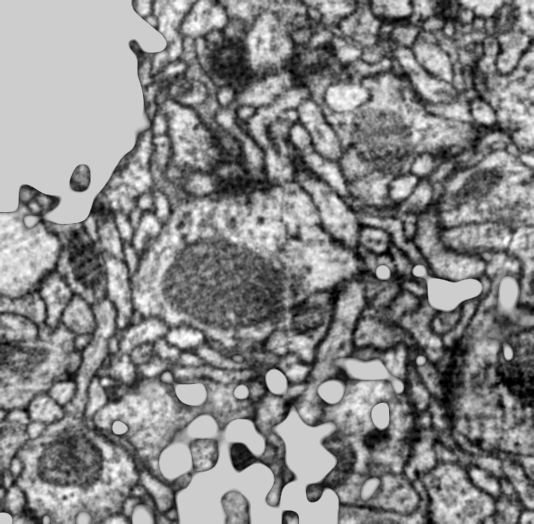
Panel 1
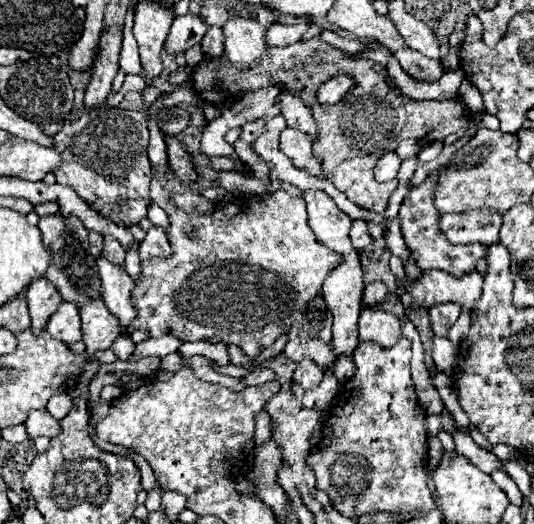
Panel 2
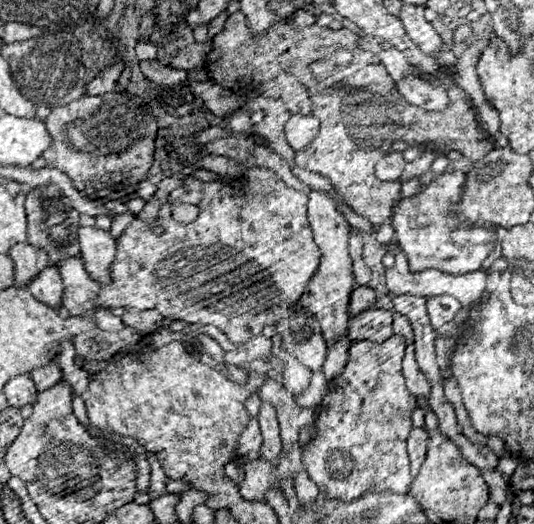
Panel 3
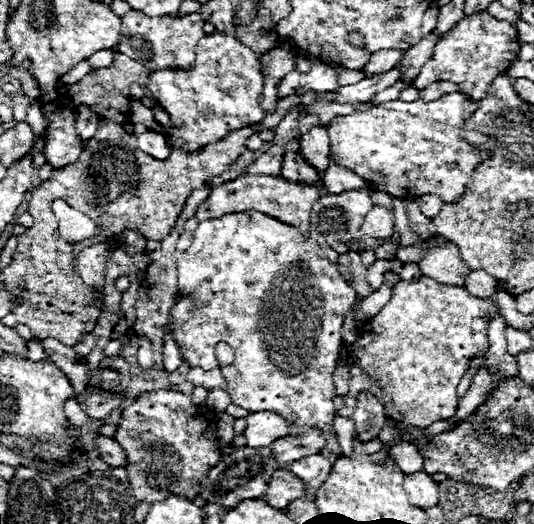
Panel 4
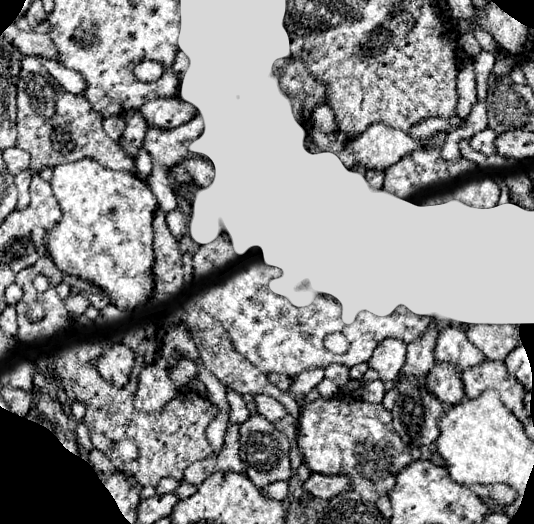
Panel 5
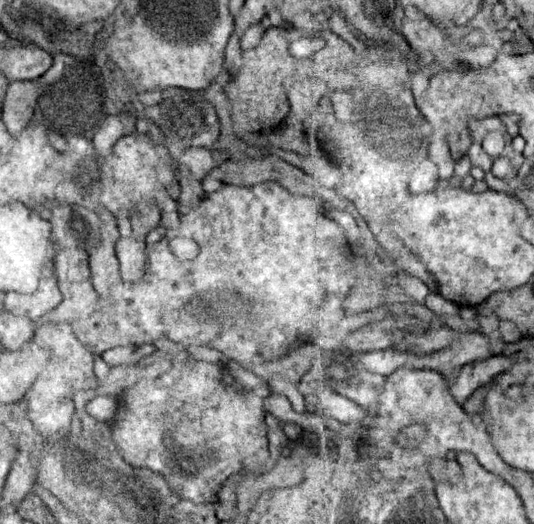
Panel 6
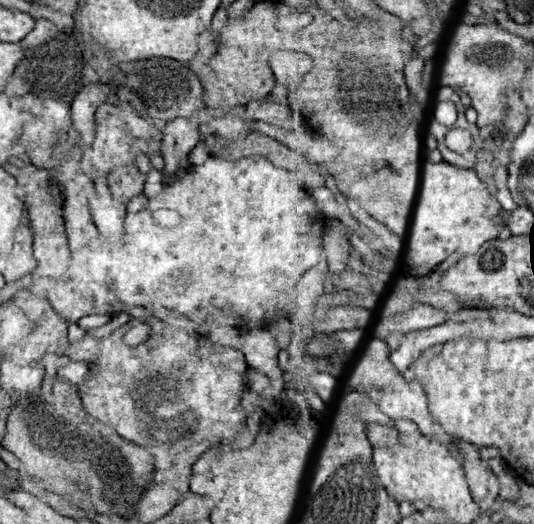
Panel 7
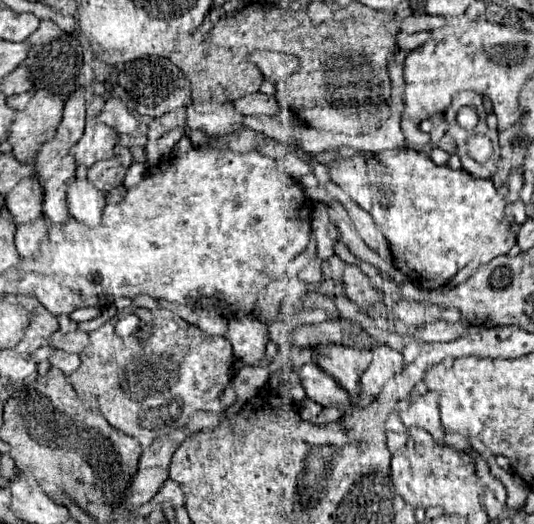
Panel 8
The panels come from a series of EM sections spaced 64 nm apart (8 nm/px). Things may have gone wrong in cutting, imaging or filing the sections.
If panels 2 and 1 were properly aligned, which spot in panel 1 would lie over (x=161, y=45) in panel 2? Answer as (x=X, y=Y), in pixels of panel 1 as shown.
(x=181, y=20)

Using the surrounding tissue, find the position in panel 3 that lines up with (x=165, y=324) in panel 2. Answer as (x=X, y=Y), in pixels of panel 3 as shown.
(x=150, y=296)

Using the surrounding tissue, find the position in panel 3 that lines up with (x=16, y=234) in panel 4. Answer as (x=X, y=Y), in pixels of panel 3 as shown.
(x=319, y=10)

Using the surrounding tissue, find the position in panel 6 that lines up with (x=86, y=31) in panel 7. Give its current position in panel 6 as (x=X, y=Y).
(x=103, y=64)

